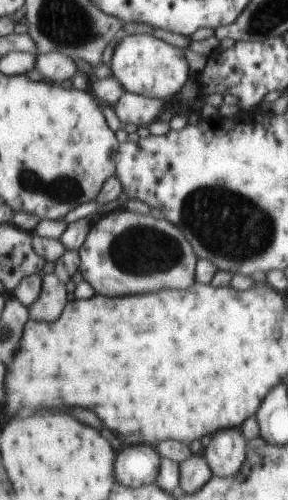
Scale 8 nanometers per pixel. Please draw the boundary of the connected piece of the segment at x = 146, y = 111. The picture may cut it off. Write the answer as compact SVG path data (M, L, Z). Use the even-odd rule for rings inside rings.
M125 91L111 108L121 127L130 123L136 126L148 126L157 120L158 112L173 100L174 98L164 101L145 98Z

